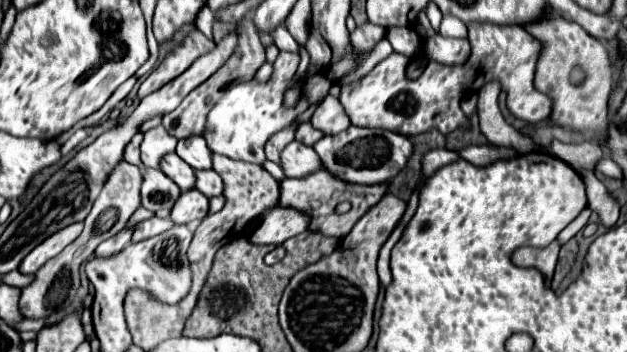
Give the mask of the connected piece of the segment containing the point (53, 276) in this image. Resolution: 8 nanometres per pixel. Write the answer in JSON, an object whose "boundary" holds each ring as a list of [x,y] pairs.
{"boundary":[[[120,161],[112,169],[100,197],[94,201],[94,207],[92,207],[90,215],[84,221],[82,235],[74,243],[70,243],[62,253],[58,253],[54,259],[50,259],[34,275],[34,281],[22,289],[18,309],[20,309],[20,315],[24,319],[48,319],[52,313],[64,311],[72,303],[72,299],[76,295],[76,289],[80,287],[80,265],[84,261],[88,261],[90,255],[94,255],[94,249],[102,241],[114,237],[118,231],[122,231],[126,227],[132,213],[140,207],[140,185],[142,185],[140,167],[130,165],[126,161]]]}

